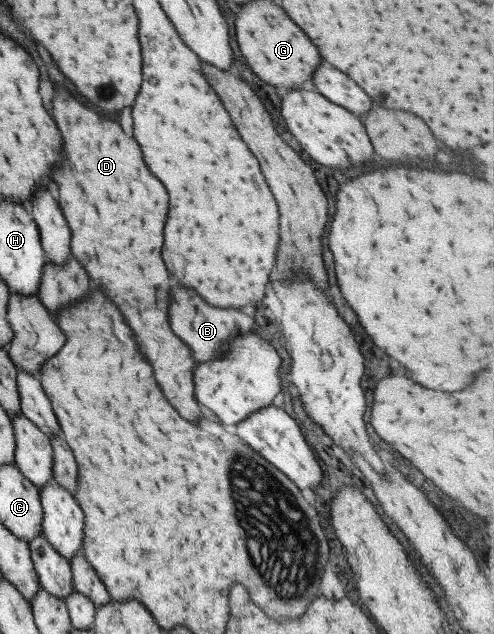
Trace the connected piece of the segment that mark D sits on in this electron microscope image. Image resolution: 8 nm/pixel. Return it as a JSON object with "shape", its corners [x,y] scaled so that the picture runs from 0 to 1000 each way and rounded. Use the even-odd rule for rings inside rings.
{"shape":[[[115,139],[111,148],[107,189],[115,192],[132,224],[132,256],[119,262],[119,268],[111,268],[107,281],[119,290],[119,322],[144,368],[142,401],[176,427],[182,446],[192,445],[204,457],[213,457],[225,476],[253,498],[253,508],[277,530],[277,539],[289,543],[281,546],[281,555],[310,577],[314,599],[326,609],[342,637],[350,637],[350,644],[358,644],[358,650],[374,662],[399,666],[399,659],[407,656],[407,644],[391,625],[391,577],[399,576],[399,569],[387,562],[387,552],[346,524],[338,505],[342,429],[334,426],[334,416],[326,410],[330,356],[338,347],[342,325],[338,303],[330,290],[294,262],[281,227],[269,218],[253,215],[237,192],[204,186],[200,180],[176,174],[128,139]]]}

